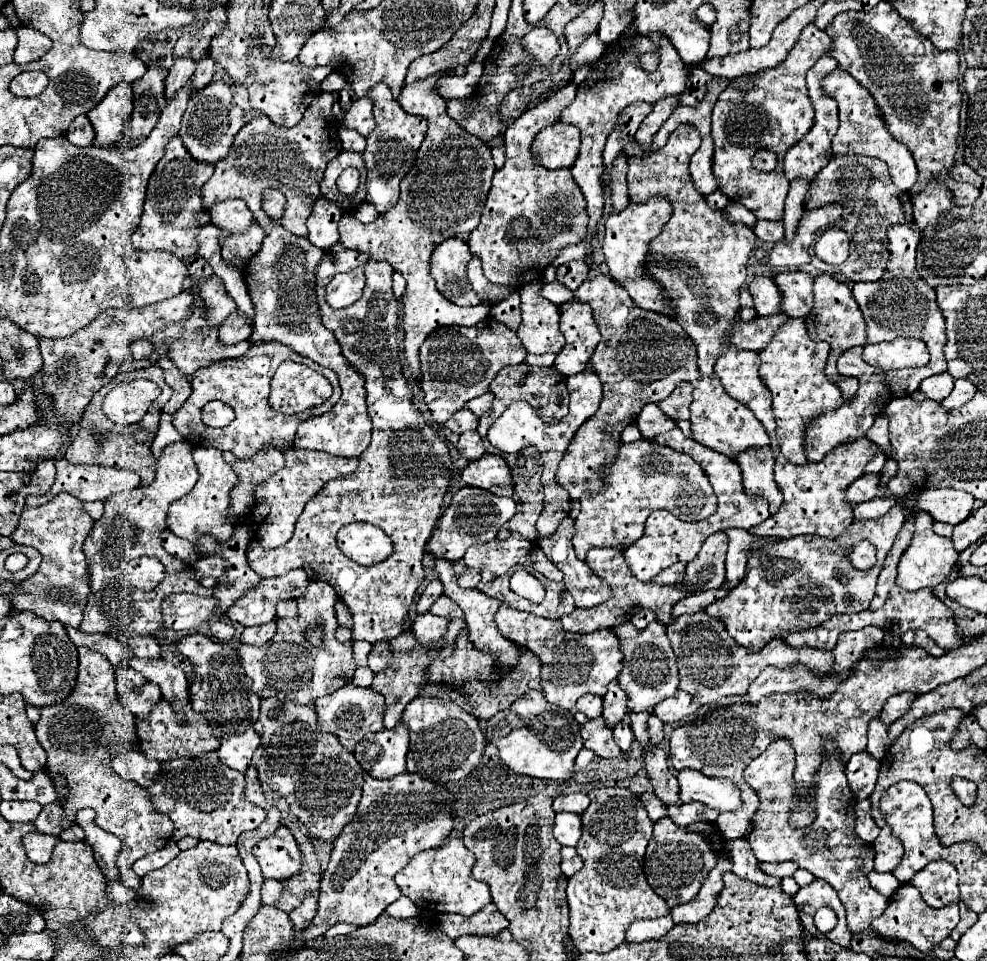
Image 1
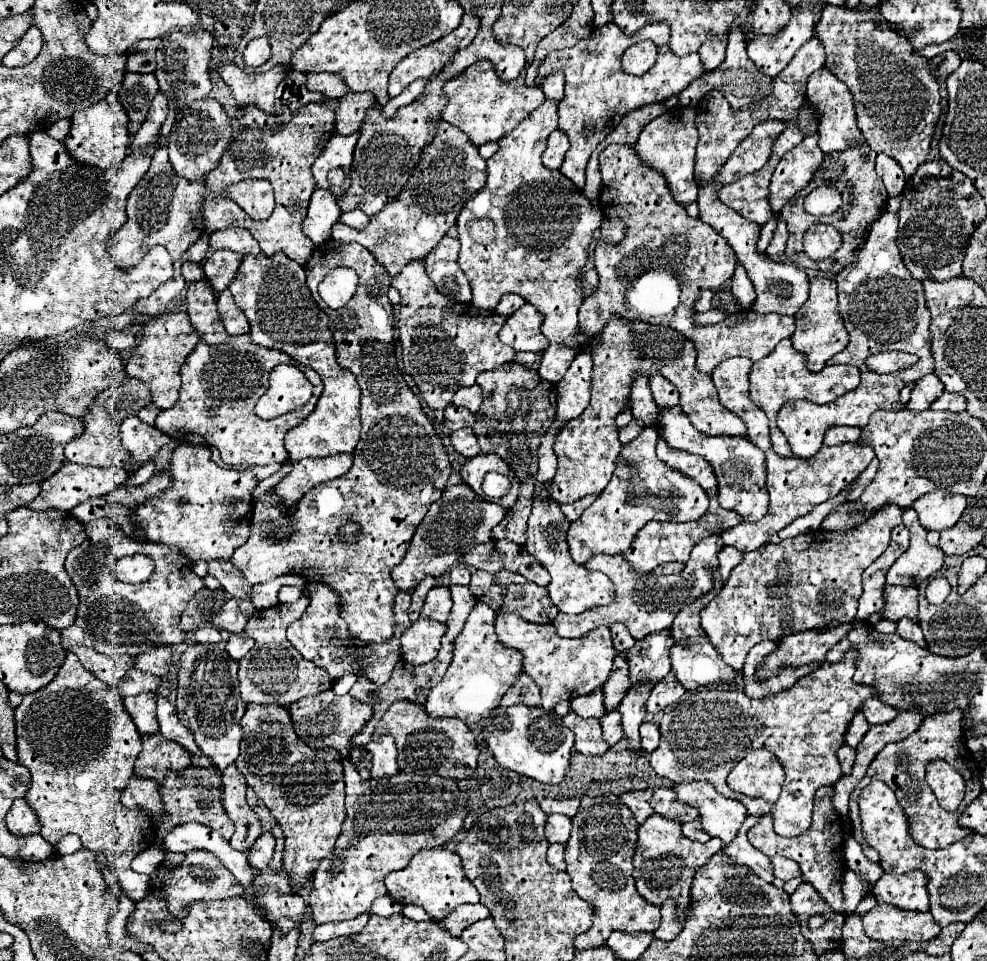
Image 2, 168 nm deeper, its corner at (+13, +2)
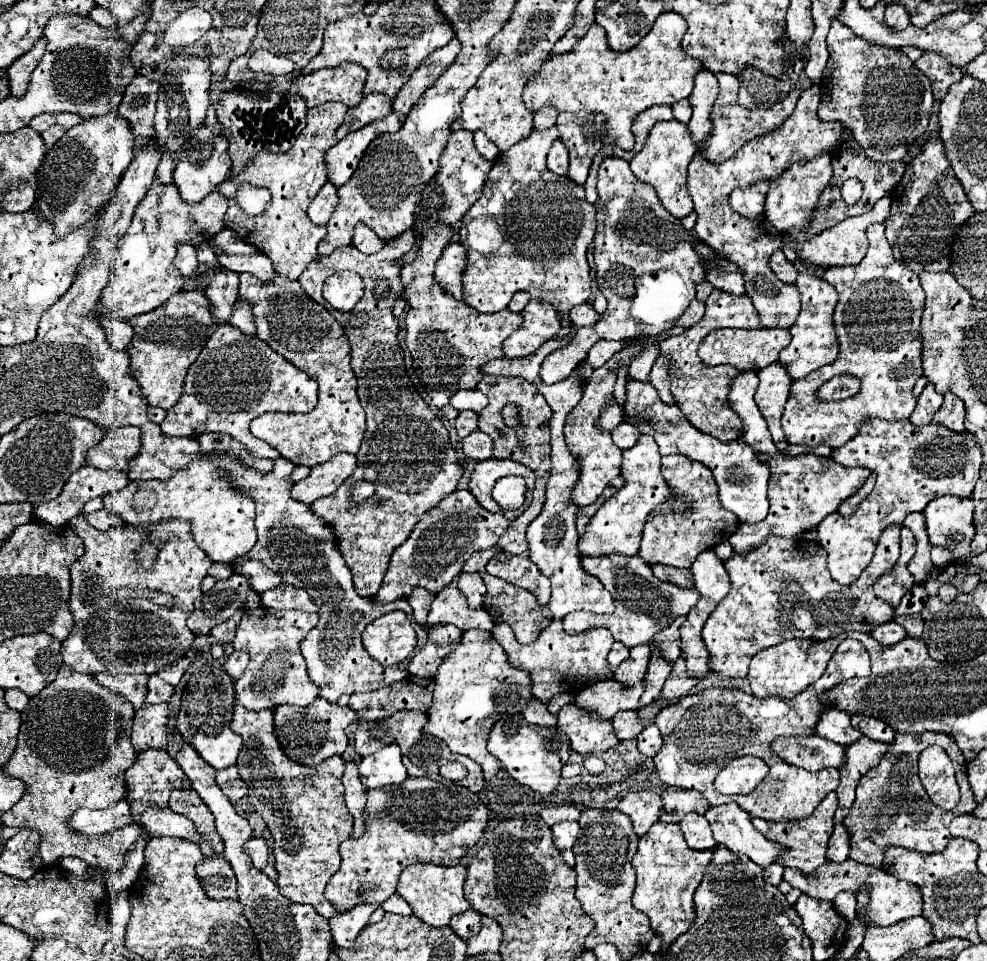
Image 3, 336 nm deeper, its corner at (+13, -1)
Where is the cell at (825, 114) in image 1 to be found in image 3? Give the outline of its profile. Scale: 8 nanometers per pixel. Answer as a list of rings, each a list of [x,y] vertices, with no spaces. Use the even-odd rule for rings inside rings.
[[[819,154],[809,162],[797,162],[797,166],[789,166],[789,170],[785,170],[785,174],[781,174],[781,178],[773,180],[769,186],[767,200],[765,200],[765,218],[779,232],[787,232],[789,228],[807,228],[811,210],[815,208],[819,194],[829,184],[831,174],[833,172],[831,172],[829,154]]]

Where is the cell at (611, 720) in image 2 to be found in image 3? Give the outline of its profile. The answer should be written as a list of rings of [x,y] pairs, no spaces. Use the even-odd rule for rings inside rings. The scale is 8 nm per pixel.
[[[617,712],[611,718],[611,724],[613,724],[615,736],[619,740],[631,740],[643,730],[643,724],[641,724],[637,712]]]

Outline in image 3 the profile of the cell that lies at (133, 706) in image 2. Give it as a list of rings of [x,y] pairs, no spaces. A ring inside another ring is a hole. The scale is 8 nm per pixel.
[[[145,704],[135,712],[131,742],[137,752],[147,748],[167,748],[167,704]]]

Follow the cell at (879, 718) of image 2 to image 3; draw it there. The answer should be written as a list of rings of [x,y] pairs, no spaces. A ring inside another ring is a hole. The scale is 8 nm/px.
[[[853,714],[853,716],[851,716],[851,724],[853,724],[855,728],[859,728],[859,730],[861,730],[867,738],[871,738],[871,740],[893,742],[893,738],[895,738],[895,730],[893,730],[889,724],[877,720],[877,718],[869,718],[869,716],[865,716],[865,714]]]

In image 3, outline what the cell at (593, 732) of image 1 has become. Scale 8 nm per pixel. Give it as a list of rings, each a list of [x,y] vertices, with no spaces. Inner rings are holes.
[[[575,704],[563,706],[557,714],[557,726],[569,736],[571,748],[583,756],[593,752],[605,752],[617,744],[609,720],[591,718]]]

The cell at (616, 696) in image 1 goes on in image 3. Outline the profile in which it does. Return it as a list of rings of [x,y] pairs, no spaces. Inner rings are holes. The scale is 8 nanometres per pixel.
[[[641,644],[641,646],[631,648],[629,658],[627,658],[625,662],[621,662],[621,666],[615,668],[613,678],[615,678],[619,684],[625,684],[625,688],[639,684],[639,682],[643,680],[643,676],[645,676],[649,656],[651,656],[649,644]]]

